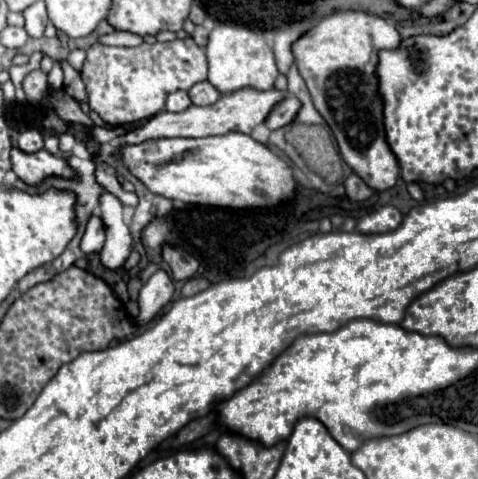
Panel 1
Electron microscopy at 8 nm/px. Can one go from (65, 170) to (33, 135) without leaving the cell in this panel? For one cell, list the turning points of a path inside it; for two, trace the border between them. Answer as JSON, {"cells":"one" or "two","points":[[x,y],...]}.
{"cells":"two","points":[[14,146],[18,147],[22,152],[26,152],[26,154],[34,154],[34,152],[38,152],[38,150],[44,149]]}

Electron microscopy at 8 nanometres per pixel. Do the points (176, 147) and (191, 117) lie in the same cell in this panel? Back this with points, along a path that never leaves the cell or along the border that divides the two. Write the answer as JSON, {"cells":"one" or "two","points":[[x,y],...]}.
{"cells":"two","points":[[123,146],[143,144],[148,140],[159,140],[162,138],[199,138],[224,135],[228,134],[228,132],[254,134]]}

